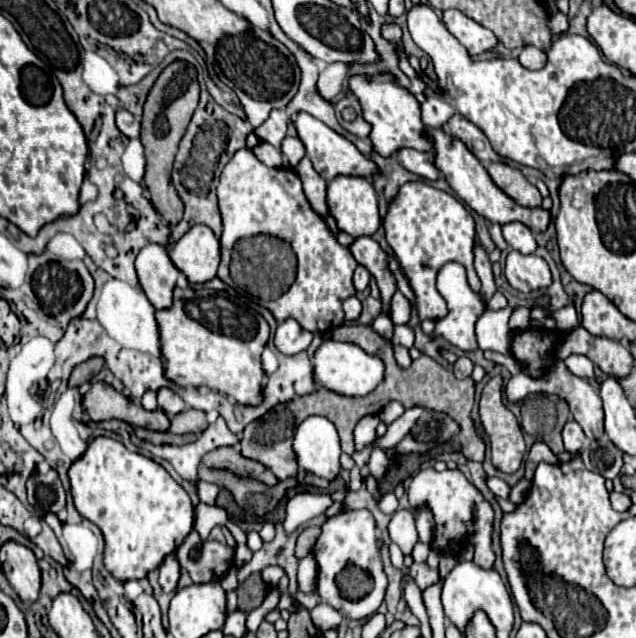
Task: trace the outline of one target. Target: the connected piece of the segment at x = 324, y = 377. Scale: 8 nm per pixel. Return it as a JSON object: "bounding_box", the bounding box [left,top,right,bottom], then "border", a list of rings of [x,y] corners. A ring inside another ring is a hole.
{"bounding_box":[312,339,384,397],"border":[[[332,339],[322,341],[322,345],[316,349],[316,353],[312,357],[312,367],[314,367],[312,375],[318,385],[322,385],[328,391],[346,395],[346,397],[368,395],[370,391],[374,391],[378,387],[378,383],[384,377],[384,365],[378,357],[368,355],[358,345],[340,343],[340,341],[332,341]]]}

